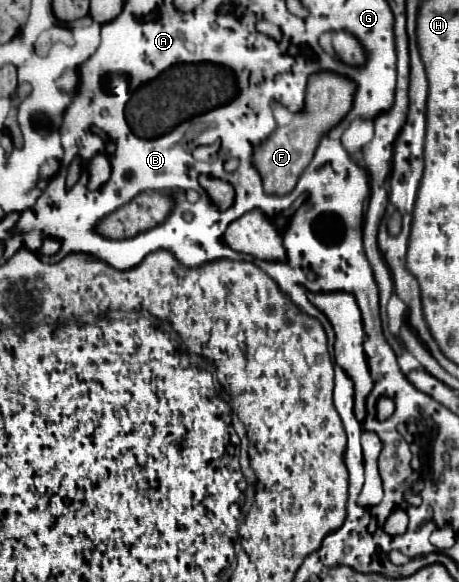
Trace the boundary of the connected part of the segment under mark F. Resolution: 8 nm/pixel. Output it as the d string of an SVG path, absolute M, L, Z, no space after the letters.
M317 73L317 75L309 77L305 109L301 113L295 113L293 121L289 125L277 127L253 151L253 167L259 171L259 175L263 179L265 193L287 195L295 187L299 175L305 171L305 167L313 159L313 153L317 149L319 139L333 125L337 125L347 115L347 111L351 109L353 93L355 93L355 83L345 79L345 77L341 77L341 75Z

